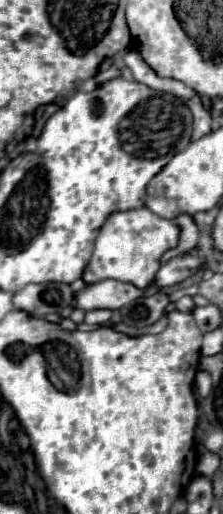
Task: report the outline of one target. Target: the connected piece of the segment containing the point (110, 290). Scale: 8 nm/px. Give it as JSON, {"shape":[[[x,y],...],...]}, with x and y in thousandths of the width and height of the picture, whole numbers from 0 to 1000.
{"shape":[[[453,545],[408,556],[390,556],[363,568],[336,568],[336,599],[372,603],[426,603],[426,599],[489,599],[489,603],[534,603],[561,591],[587,591],[605,580],[632,580],[650,564],[623,564],[614,556],[578,549],[534,549],[534,545]]]}

